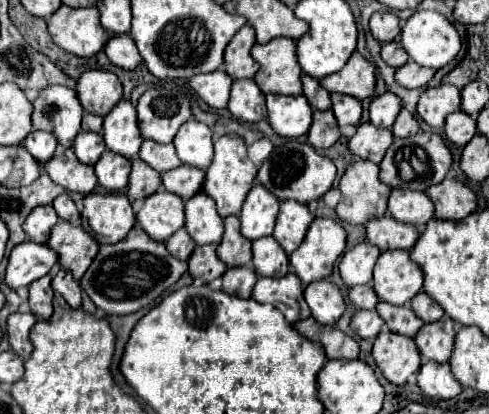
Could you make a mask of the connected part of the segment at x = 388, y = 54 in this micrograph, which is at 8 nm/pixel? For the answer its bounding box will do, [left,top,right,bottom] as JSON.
[382,39,408,69]

